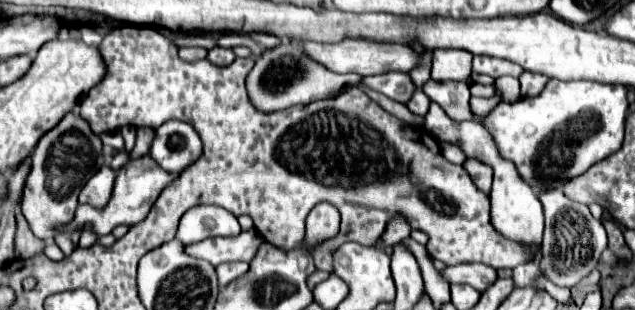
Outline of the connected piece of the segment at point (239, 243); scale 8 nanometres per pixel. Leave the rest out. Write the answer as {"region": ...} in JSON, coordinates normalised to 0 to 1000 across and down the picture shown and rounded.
{"region":[[[381,745],[372,765],[334,765],[321,771],[315,784],[296,790],[293,823],[306,835],[321,835],[334,861],[343,861],[346,848],[362,842],[397,842],[406,797],[413,790],[413,765],[406,745]]]}

